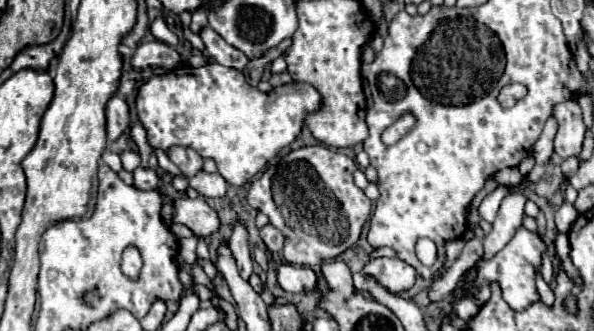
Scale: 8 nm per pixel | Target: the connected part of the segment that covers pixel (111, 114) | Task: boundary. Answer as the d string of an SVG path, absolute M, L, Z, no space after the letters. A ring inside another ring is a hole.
M114 95L108 101L106 119L108 119L108 139L116 141L130 127L130 109L122 97Z

